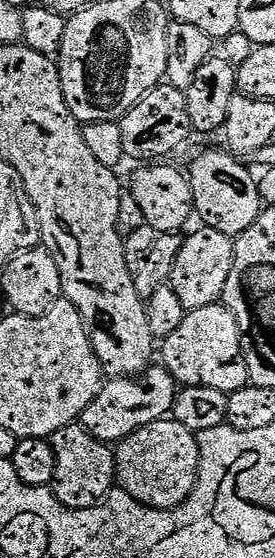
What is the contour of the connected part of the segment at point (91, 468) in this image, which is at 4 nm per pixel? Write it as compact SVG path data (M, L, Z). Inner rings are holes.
M70 425L52 436L55 473L51 490L64 507L88 508L94 501L104 500L110 494L108 491L115 487L117 460L114 448L100 443L93 435L96 434L84 425Z

